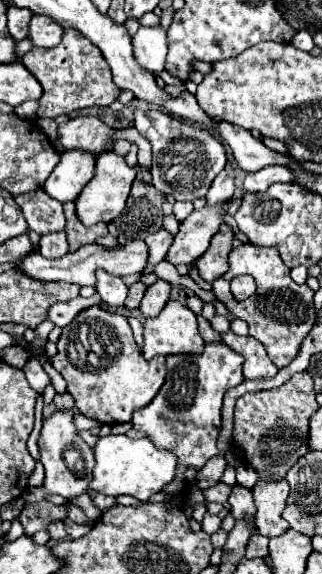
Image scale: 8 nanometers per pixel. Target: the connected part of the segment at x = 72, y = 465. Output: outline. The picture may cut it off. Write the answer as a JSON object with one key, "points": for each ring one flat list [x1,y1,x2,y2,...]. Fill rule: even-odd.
{"points":[[56,410,50,418,44,420,42,430,40,430,40,438,38,438,38,450,40,450,40,462,44,464,44,470,46,470,46,478,44,478,44,486,42,488,26,490,22,494,26,504,34,504,34,502,44,500,44,494,60,494,64,498,70,498,70,496,78,496,78,494,86,492,86,488,88,488,88,484,92,480,94,452,80,438,78,432,80,430,74,426,74,412,72,410],[68,450,80,450,76,462,68,462,66,460,66,452]]}

